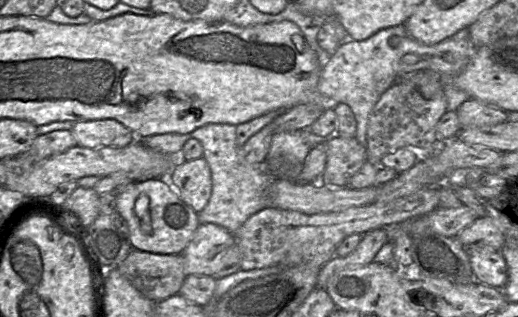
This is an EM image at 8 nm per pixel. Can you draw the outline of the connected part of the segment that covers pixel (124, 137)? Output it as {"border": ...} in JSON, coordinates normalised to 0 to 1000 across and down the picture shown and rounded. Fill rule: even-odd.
{"border":[[[220,375],[149,385],[137,413],[149,457],[166,467],[236,467],[268,442],[257,413]]]}

